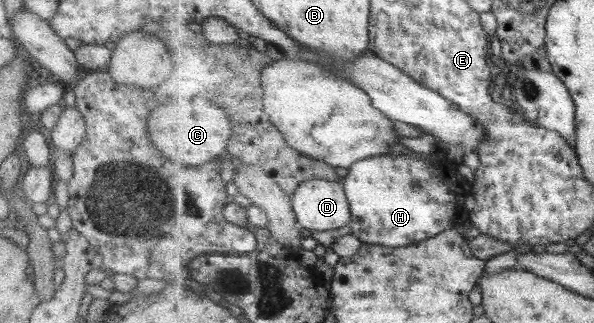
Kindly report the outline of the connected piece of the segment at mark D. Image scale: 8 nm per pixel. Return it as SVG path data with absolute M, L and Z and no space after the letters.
M314 179L302 183L291 196L294 213L305 232L334 231L350 225L350 200L342 182Z

